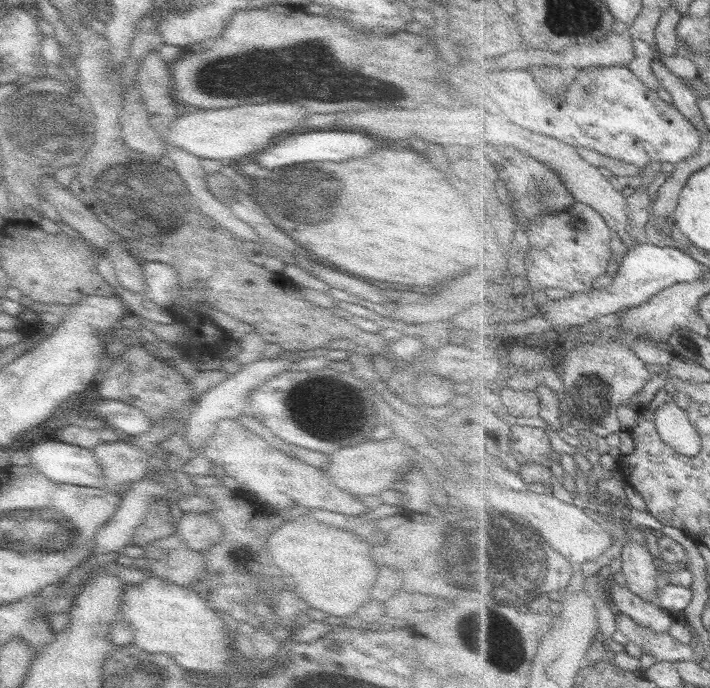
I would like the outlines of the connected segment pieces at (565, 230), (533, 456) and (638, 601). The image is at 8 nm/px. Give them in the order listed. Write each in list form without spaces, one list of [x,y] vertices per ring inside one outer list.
[[[577,201],[569,210],[555,212],[540,218],[536,224],[532,224],[532,230],[526,232],[531,238],[533,248],[527,256],[528,276],[535,290],[548,290],[548,288],[564,288],[572,293],[591,292],[594,282],[608,274],[610,262],[614,258],[612,252],[612,229],[607,220],[595,208]]]
[[[513,423],[513,435],[511,442],[515,451],[522,453],[529,462],[538,462],[545,468],[549,468],[549,454],[552,448],[553,431],[532,426]]]
[[[612,580],[607,587],[610,590],[609,597],[614,602],[615,610],[631,616],[640,626],[649,628],[658,634],[666,634],[675,625],[675,615],[660,608],[655,602],[638,596],[628,587],[623,588]]]

